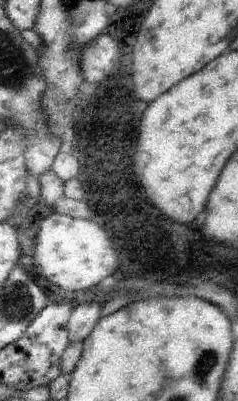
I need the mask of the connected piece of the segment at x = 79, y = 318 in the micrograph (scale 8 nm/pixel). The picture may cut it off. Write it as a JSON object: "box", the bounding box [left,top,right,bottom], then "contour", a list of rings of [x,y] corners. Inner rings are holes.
{"box":[69,297,102,343],"contour":[[[90,297],[87,303],[74,306],[69,324],[70,343],[83,342],[91,336],[100,322],[102,305],[99,299],[93,301]]]}

